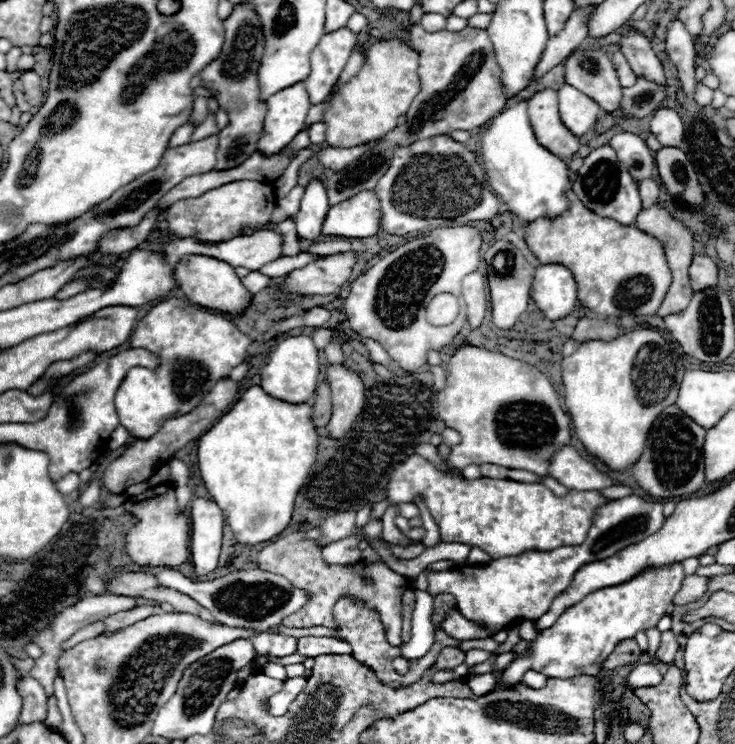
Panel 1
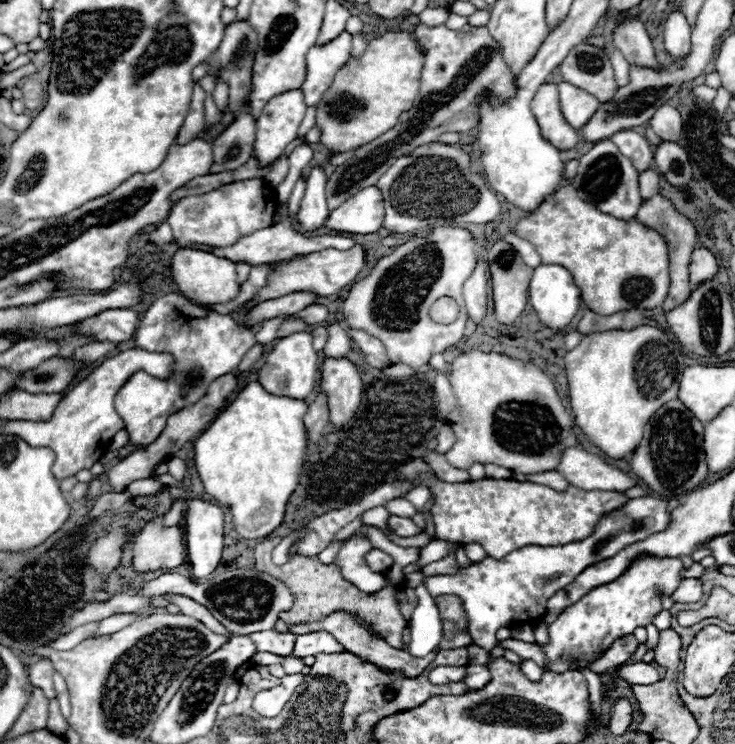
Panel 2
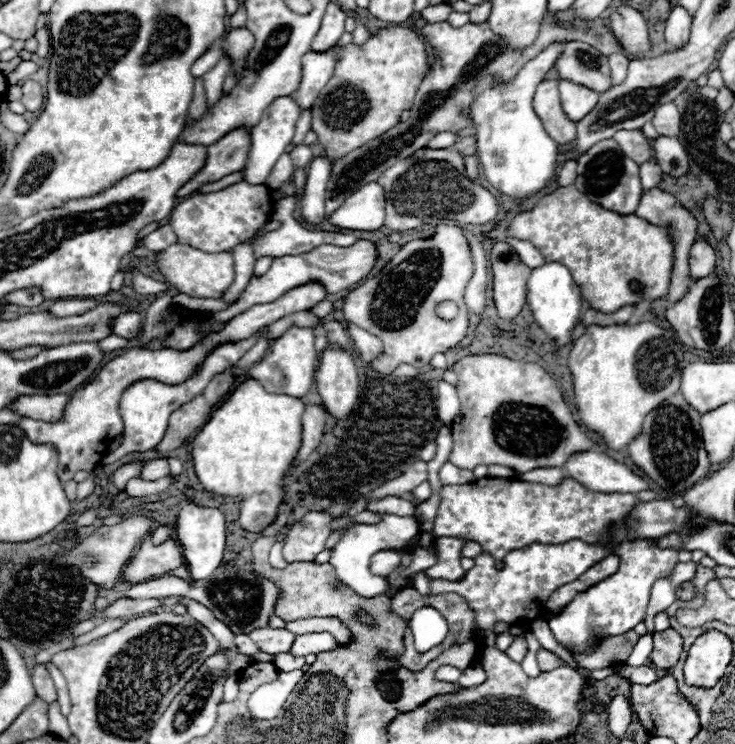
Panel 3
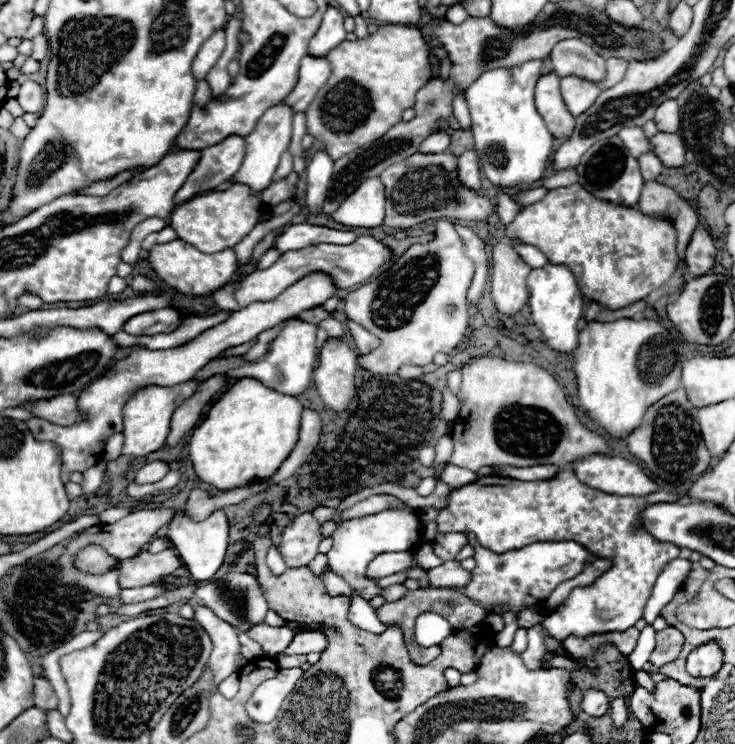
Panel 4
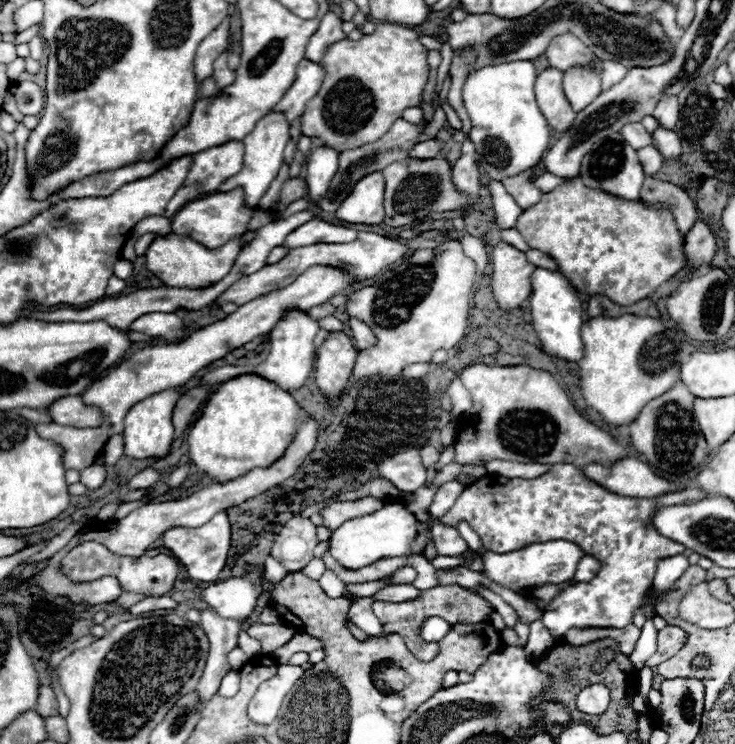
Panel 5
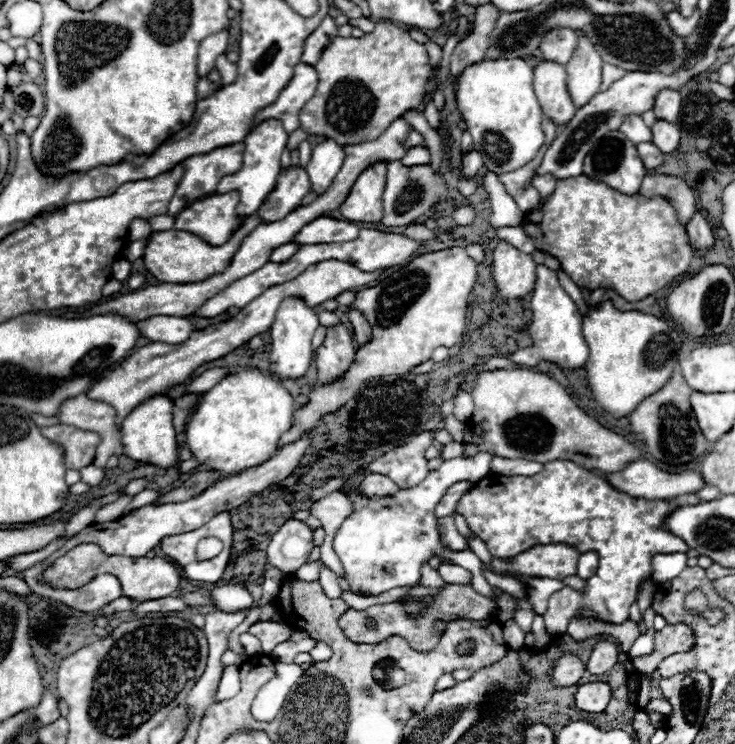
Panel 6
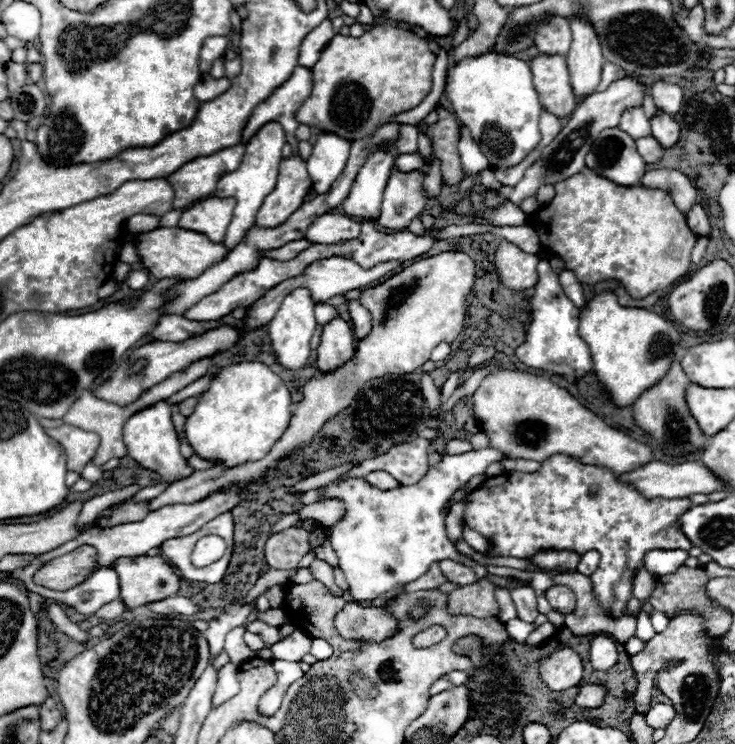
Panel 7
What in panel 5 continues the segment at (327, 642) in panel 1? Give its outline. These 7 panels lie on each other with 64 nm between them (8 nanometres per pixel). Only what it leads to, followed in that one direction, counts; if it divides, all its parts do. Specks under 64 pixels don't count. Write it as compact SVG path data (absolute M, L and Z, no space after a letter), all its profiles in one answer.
M296 632L294 638L292 638L286 646L282 646L282 650L274 652L274 658L276 658L280 664L284 664L284 662L288 662L288 658L290 658L292 654L296 654L296 652L312 652L312 650L318 650L318 648L322 648L322 646L324 646L324 644L322 644L318 638L314 638L314 636L306 634L306 632Z

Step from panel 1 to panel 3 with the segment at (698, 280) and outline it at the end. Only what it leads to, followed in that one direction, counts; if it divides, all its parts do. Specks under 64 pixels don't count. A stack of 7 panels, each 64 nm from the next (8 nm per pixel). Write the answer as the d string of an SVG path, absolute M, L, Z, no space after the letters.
M696 240L690 250L690 278L692 280L706 278L714 272L714 268L716 268L714 248L704 240Z

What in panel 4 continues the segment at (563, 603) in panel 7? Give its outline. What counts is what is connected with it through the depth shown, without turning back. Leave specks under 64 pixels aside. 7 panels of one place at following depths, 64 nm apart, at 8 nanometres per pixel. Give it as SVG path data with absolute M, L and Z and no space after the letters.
M562 470L548 482L522 482L504 476L484 476L478 480L478 484L454 488L450 492L448 506L440 510L436 524L440 532L472 532L478 538L480 546L496 554L518 550L532 542L576 540L582 542L582 546L586 546L588 550L594 550L598 558L610 558L614 566L608 570L608 574L602 574L602 578L598 578L592 586L574 588L566 602L544 618L544 628L556 640L566 640L568 636L588 638L602 632L622 632L634 626L642 618L642 610L646 606L646 600L650 598L658 574L670 560L678 558L680 548L676 544L658 542L654 536L642 530L640 512L644 508L646 500L642 496L616 496L598 492L582 484L570 470Z

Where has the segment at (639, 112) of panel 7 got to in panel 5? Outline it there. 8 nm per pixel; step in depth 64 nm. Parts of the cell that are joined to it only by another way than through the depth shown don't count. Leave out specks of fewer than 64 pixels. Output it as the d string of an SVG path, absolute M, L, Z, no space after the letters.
M630 124L630 126L624 126L620 130L620 134L626 138L626 142L634 148L634 150L640 150L644 146L648 146L652 142L652 136L646 132L646 128L642 124Z

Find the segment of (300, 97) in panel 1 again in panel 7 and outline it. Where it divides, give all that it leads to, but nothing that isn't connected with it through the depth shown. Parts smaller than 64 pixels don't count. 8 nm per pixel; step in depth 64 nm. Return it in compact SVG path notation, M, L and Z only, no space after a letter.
M268 122L264 124L248 142L246 142L246 154L242 160L242 166L238 170L234 170L234 174L226 174L218 180L218 186L214 190L214 196L220 198L228 198L234 196L236 198L236 208L234 208L234 218L228 226L228 234L224 238L224 246L228 250L232 250L232 246L238 246L238 242L242 242L242 238L246 236L246 232L254 226L256 220L256 212L260 210L264 198L274 190L276 186L276 178L278 178L279 166L282 160L282 146L286 144L286 134L282 130L282 126L278 122Z

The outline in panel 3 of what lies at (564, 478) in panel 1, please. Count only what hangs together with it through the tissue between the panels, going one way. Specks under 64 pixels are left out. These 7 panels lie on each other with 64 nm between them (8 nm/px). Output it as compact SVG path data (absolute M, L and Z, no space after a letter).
M576 452L568 456L562 468L566 470L568 478L574 478L592 492L636 494L650 488L646 478L634 474L628 466L612 460L604 452Z

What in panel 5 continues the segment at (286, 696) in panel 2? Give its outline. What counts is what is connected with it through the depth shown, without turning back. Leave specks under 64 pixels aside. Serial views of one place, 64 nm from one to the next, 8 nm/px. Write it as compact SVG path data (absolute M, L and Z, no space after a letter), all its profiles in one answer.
M278 666L274 678L262 682L248 704L248 718L256 724L270 724L274 722L284 696L290 692L294 682L304 674L300 666Z

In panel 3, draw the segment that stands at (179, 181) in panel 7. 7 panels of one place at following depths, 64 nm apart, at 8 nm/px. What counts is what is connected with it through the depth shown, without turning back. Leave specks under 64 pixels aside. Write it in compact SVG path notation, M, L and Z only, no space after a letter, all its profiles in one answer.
M238 128L222 136L218 142L208 146L208 158L206 166L202 168L200 174L196 174L182 190L178 190L178 198L190 196L202 182L216 182L218 178L238 172L246 166L248 160L248 150L250 150L250 130L248 128Z

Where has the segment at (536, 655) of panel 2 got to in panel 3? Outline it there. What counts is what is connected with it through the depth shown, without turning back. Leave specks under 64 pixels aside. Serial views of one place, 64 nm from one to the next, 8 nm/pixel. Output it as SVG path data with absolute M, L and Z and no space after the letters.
M541 648L537 653L537 661L540 663L541 671L550 671L567 665L564 660L543 648Z

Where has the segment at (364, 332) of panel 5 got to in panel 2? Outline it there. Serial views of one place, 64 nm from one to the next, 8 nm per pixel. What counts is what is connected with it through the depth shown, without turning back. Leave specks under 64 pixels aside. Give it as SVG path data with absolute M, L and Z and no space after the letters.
M350 330L350 338L352 338L354 346L360 352L364 352L366 364L370 364L374 368L384 368L384 366L390 364L388 362L388 356L386 356L386 350L384 350L382 342L378 342L378 338L368 336L362 330Z

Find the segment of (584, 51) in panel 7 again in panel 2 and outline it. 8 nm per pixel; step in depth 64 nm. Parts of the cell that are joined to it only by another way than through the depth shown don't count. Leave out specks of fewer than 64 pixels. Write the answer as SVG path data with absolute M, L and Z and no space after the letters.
M566 82L558 84L558 96L560 96L562 116L574 130L582 130L600 106L600 102L594 100L594 96Z

